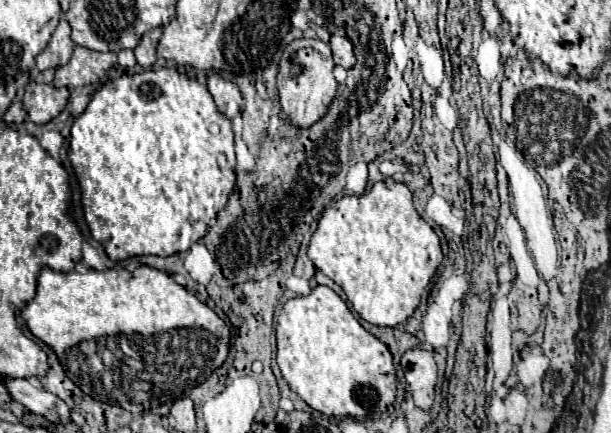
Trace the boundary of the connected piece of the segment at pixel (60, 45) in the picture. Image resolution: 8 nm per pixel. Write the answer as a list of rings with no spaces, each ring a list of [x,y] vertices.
[[[62,18],[58,28],[54,30],[48,48],[36,58],[36,68],[42,72],[46,68],[58,68],[64,66],[74,50],[74,42],[70,40],[70,26],[68,22]]]

